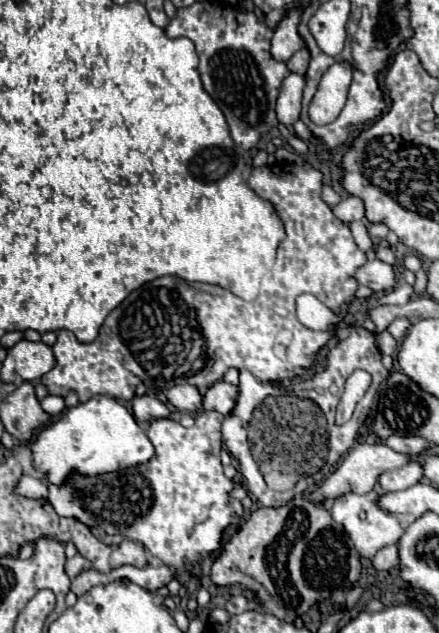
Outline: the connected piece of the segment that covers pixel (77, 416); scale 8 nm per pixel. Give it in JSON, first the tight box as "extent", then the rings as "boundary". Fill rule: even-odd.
{"extent":[31,395,153,485],"boundary":[[[95,395],[85,403],[69,407],[57,421],[37,431],[31,443],[31,465],[45,477],[47,483],[63,485],[67,475],[103,475],[139,463],[147,463],[153,457],[153,445],[137,425],[133,415],[113,397]]]}

